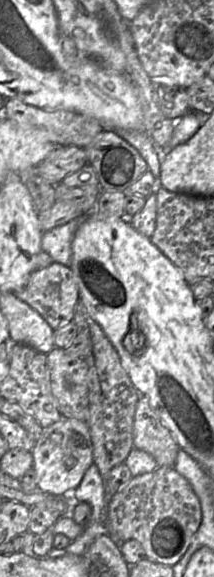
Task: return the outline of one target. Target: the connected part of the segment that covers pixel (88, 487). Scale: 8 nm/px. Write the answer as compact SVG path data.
M95 463L87 469L80 484L71 493L71 497L74 503L86 502L92 508L87 527L65 549L69 554L83 556L99 535L107 533L107 495L103 478Z

